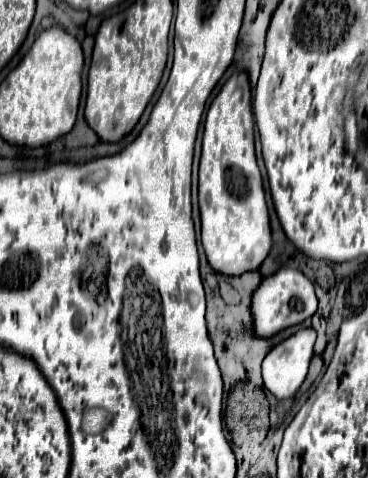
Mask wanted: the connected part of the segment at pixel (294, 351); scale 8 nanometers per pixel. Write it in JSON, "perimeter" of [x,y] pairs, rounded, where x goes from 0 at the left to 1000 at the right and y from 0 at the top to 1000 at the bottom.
{"perimeter":[[[851,686],[813,690],[742,724],[742,732],[720,745],[715,799],[753,837],[796,833],[823,803],[851,749],[856,703],[861,695]]]}

